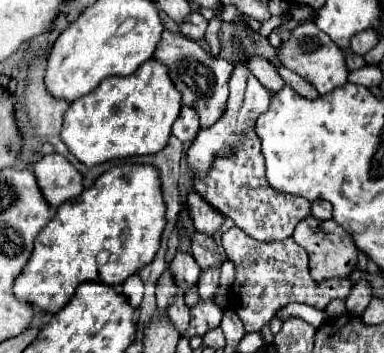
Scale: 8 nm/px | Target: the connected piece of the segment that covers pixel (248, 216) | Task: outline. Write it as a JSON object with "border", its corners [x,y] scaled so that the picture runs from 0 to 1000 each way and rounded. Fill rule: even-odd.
{"border":[[[646,368],[641,402],[599,448],[563,448],[547,493],[510,516],[510,544],[536,561],[563,595],[604,618],[620,646],[677,686],[729,686],[755,674],[771,635],[807,612],[807,567],[771,561],[755,550],[729,550],[693,516],[688,448],[677,431],[677,397],[661,368]]]}

